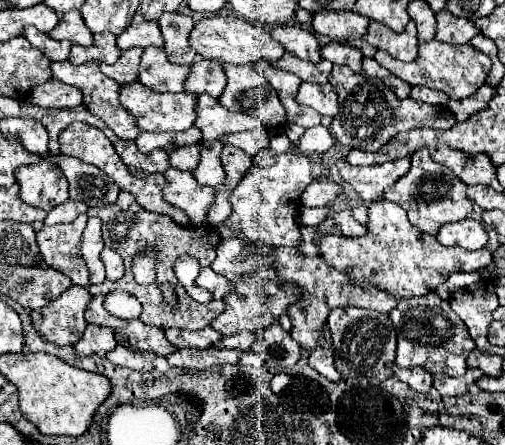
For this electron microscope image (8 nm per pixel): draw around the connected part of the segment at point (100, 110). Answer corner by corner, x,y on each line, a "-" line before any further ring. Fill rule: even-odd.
69,60
65,62
53,62
51,64
51,72
53,72
53,78
59,80
59,82
69,82
73,86
79,86
79,90
83,92
85,96
85,106
97,116
101,118
121,140
133,140
137,138
139,130
135,128
135,120
133,116
119,104
119,84
115,80
111,80
109,76
105,76
101,70
99,70
99,64
97,62
87,62
87,64
81,64
81,66
75,66
71,64

